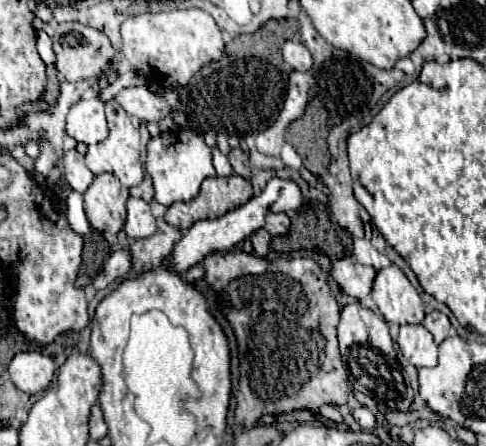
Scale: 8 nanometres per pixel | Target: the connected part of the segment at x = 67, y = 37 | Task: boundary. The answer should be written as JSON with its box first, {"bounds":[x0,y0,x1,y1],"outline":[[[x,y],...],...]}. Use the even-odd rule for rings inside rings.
{"bounds":[53,23,115,83],"outline":[[[59,23],[53,35],[53,51],[57,55],[55,67],[61,79],[67,79],[71,83],[79,83],[83,79],[101,75],[109,67],[111,59],[115,57],[115,49],[109,37],[103,31],[97,31],[83,23]]]}

